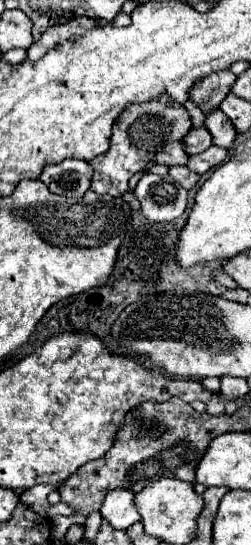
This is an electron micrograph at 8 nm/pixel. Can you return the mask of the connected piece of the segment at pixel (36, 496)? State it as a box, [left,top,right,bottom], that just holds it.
[19,484,73,517]

